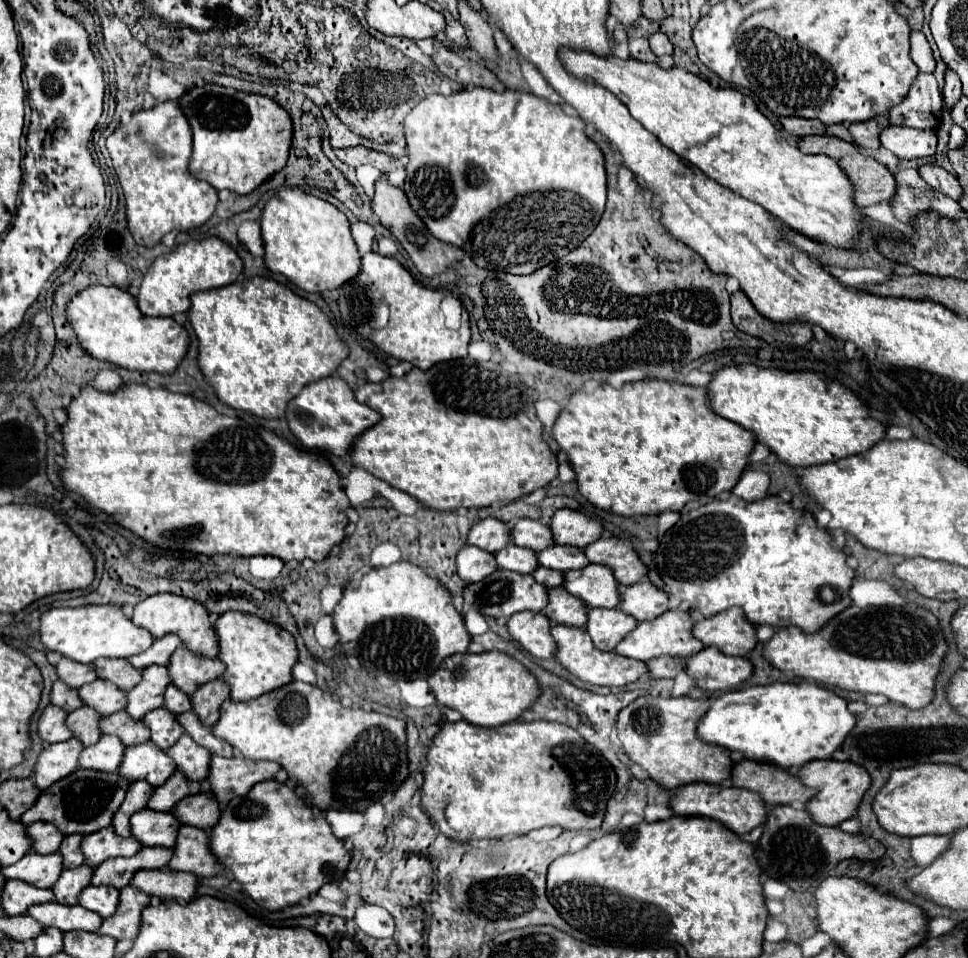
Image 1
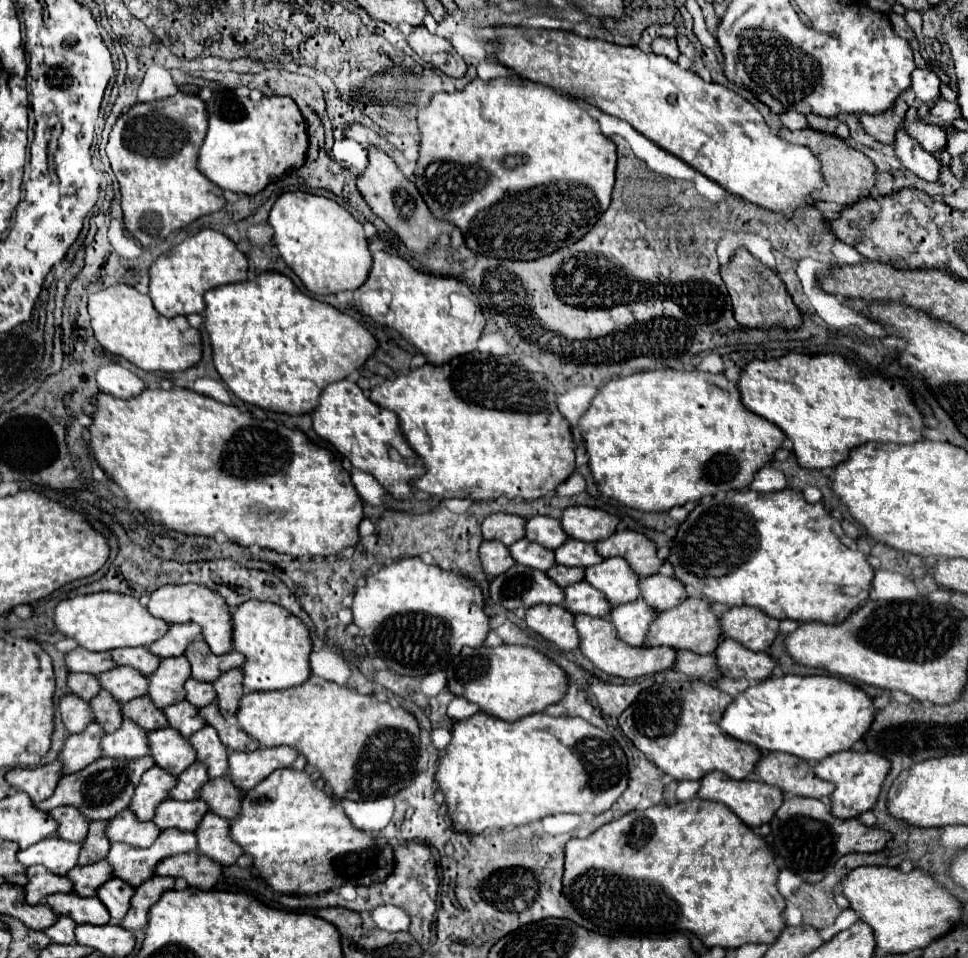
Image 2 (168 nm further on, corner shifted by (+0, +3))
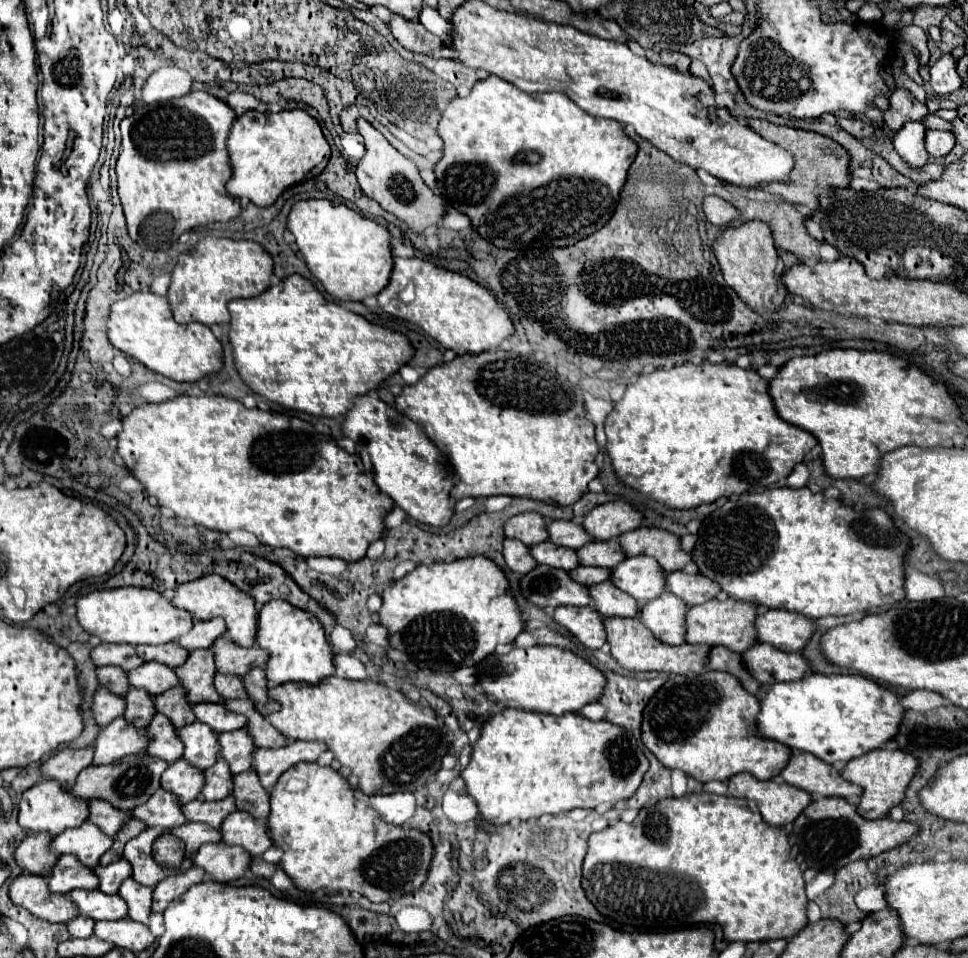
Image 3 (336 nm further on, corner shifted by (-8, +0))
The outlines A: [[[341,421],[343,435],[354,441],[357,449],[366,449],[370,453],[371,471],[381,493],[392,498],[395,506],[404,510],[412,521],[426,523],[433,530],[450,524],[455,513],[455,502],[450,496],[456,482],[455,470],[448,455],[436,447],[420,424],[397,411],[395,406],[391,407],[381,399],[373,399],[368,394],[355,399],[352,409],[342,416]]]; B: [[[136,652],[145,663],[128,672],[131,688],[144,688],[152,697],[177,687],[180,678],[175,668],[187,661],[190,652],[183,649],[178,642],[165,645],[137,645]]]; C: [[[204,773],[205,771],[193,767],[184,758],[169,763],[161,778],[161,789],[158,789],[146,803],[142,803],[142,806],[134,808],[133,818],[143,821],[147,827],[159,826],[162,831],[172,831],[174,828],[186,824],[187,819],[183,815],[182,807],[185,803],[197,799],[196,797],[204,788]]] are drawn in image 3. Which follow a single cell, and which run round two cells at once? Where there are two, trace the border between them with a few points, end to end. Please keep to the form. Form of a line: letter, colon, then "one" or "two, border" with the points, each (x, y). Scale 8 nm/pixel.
A: one
B: two, border (145, 662), (155, 660), (175, 667)
C: two, border (161, 788), (169, 790), (183, 805)

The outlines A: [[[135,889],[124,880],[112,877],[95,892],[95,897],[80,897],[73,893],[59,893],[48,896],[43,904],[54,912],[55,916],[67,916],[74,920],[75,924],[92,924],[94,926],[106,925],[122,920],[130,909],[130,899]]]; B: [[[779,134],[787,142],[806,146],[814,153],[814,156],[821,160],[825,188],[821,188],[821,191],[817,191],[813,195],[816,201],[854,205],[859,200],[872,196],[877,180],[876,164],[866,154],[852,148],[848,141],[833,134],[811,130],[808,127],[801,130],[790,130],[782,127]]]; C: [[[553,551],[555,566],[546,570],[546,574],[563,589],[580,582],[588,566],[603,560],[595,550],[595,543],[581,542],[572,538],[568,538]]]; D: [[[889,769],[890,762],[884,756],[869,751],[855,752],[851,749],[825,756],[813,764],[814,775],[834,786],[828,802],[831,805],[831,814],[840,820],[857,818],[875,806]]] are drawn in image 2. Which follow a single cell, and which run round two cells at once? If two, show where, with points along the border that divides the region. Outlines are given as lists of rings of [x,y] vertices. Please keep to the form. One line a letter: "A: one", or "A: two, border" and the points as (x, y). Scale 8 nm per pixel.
A: two, border (95, 897), (106, 908), (112, 921)
B: one
C: two, border (555, 564), (558, 563), (570, 567), (579, 566), (584, 569)
D: one

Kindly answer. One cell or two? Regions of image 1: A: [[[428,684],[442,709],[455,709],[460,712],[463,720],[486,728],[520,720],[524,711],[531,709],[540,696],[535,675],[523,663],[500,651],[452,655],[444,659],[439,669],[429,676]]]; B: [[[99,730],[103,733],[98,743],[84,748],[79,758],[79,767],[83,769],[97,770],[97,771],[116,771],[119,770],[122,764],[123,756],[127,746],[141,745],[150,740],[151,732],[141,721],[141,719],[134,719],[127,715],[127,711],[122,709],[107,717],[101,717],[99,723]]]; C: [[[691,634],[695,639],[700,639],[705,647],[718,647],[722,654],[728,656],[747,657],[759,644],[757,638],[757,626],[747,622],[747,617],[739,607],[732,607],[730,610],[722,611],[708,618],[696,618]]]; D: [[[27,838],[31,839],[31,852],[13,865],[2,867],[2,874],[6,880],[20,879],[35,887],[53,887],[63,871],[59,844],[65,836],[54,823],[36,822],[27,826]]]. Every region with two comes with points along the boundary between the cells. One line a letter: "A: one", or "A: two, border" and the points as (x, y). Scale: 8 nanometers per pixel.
A: one
B: two, border (103, 734), (114, 735), (126, 746)
C: one
D: two, border (31, 850), (36, 853), (58, 852)

